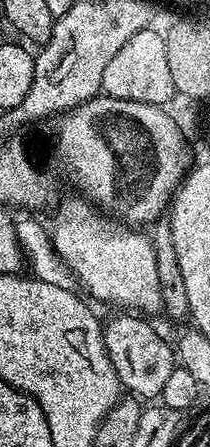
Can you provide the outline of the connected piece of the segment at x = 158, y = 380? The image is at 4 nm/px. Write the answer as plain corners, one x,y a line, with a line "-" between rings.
123,315
127,317
115,317
111,322
103,325
103,342
105,343
105,351
109,355
109,359
113,363
113,367
119,376
120,386
128,394
134,395
136,398
151,397
147,399
155,399
160,396
165,387
165,382
169,380
169,374
177,367
177,353
174,348
167,346
167,341
150,325
150,320
144,319
139,315

